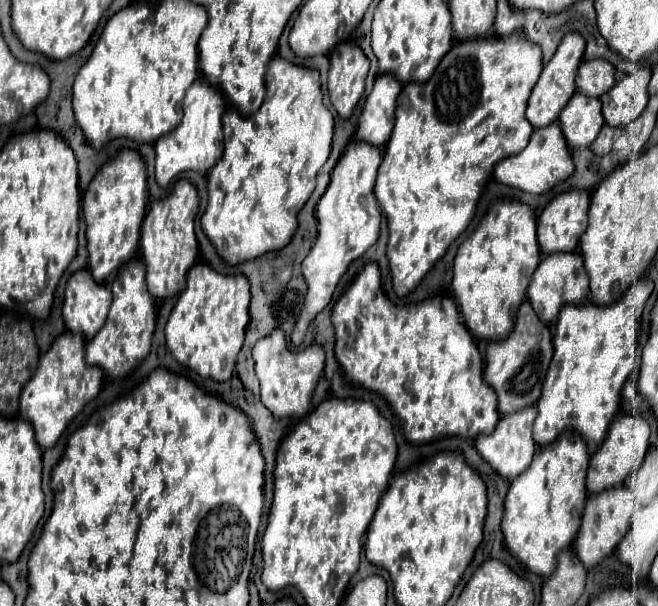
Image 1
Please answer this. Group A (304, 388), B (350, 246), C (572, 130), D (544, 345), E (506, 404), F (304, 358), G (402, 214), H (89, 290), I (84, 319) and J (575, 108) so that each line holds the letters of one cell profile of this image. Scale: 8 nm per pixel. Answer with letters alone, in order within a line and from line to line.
A F
B
C J
D E
G
H I

